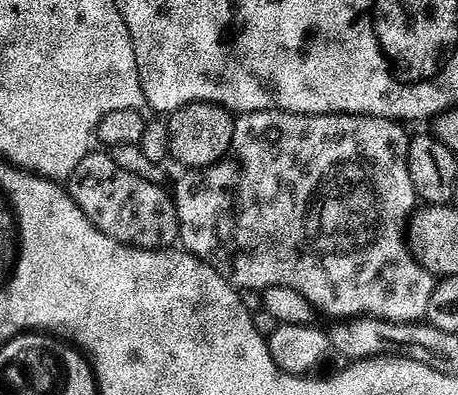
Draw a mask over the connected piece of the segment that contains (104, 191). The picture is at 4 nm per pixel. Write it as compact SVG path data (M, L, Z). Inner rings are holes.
M93 152L88 154L74 168L71 178L66 182L66 193L84 214L84 217L101 230L108 238L134 246L138 250L154 250L168 238L168 229L173 229L174 218L162 203L156 202L160 186L142 180L138 175L123 170L112 159L111 153Z

